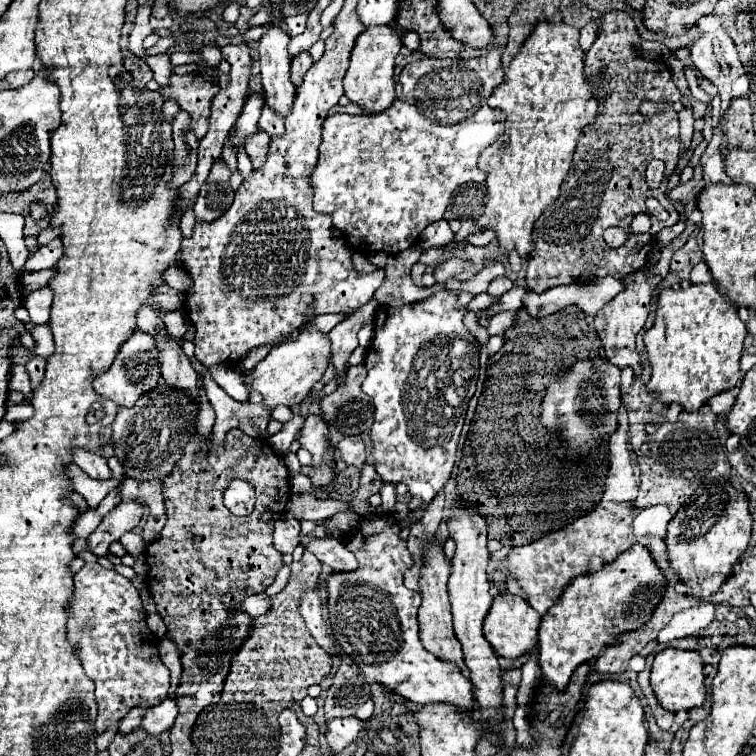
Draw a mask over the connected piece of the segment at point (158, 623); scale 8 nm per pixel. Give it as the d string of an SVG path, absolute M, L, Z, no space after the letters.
M149 613L146 617L146 623L152 634L157 639L162 639L167 632L167 627L162 619L162 617L156 613Z

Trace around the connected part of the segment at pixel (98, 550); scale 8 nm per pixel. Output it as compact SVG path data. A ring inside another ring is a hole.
M122 501L118 507L114 507L102 523L96 527L96 531L86 539L88 551L92 551L98 557L104 557L108 553L108 547L118 541L124 533L132 531L144 513L142 503L136 501Z

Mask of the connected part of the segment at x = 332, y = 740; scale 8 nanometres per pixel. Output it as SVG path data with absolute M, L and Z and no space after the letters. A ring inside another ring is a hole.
M342 717L342 719L328 719L326 721L326 743L332 753L340 753L344 747L354 743L354 739L360 735L364 727L364 721L358 717Z

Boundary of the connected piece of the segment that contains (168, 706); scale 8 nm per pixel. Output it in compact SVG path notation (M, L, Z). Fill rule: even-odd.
M166 697L162 703L148 707L140 727L150 733L150 735L160 735L164 731L168 731L178 715L178 707L176 707L176 699L174 697Z

